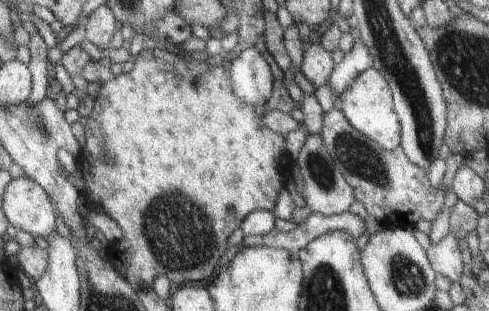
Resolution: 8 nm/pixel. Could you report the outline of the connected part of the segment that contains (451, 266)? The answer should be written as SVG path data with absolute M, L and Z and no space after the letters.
M452 232L440 239L437 244L431 244L428 250L425 250L426 256L436 274L442 274L452 283L458 281L464 267L462 252L460 252L460 238L456 238Z

